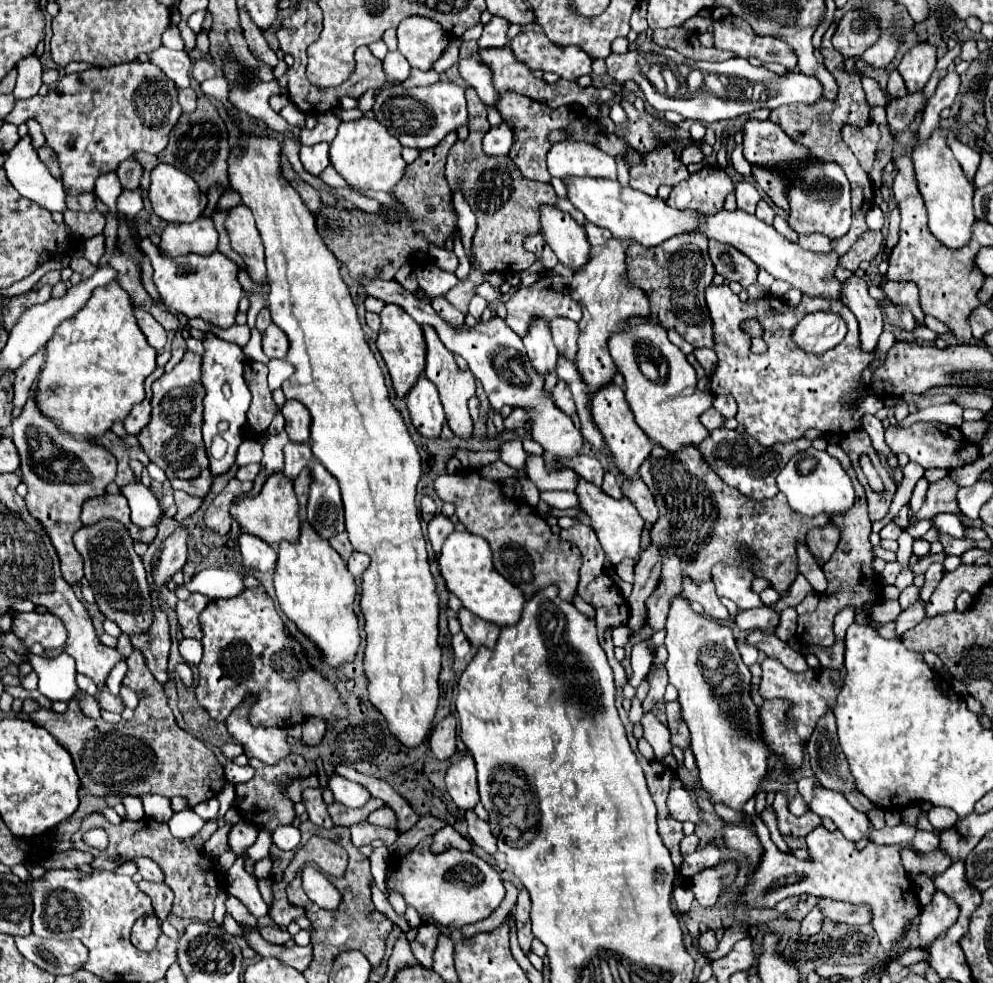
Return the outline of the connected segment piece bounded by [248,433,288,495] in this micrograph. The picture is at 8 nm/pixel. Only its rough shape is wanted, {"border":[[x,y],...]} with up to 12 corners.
{"border":[[270,435],[264,443],[264,457],[254,489],[258,495],[266,479],[284,469],[282,447],[288,435]]}

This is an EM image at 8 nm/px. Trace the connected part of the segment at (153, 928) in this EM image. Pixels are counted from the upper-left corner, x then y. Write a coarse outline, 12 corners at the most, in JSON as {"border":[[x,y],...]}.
{"border":[[156,915],[138,919],[130,941],[140,951],[152,951],[160,937]]}

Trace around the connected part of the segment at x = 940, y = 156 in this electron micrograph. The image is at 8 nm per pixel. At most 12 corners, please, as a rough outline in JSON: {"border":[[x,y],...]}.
{"border":[[944,135],[914,145],[930,233],[964,247],[974,187]]}

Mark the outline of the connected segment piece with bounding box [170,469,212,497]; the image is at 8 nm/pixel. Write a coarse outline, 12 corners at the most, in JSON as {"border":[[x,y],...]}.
{"border":[[202,471],[192,481],[172,479],[174,489],[190,495],[204,495],[212,483],[210,471]]}

